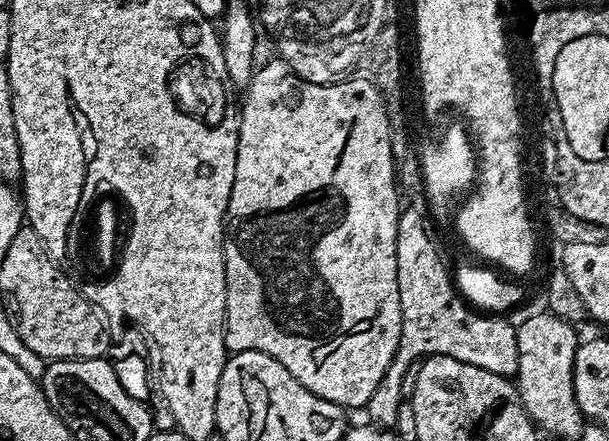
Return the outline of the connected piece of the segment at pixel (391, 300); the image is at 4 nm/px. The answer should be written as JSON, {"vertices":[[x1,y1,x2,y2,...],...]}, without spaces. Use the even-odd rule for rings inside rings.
{"vertices":[[274,61,259,68,252,76,252,82,246,88,246,94,243,96,242,106,238,111,240,120,240,136,238,137,238,153,236,154,236,168,234,169,234,185,230,189,228,198,228,213,224,220,224,268,226,269,226,313,224,314,224,345,229,352,237,351,261,351,274,361,278,361,310,393,321,395,326,401,334,401,338,406,351,409,358,407,364,409,370,401,371,394,378,387,378,381,390,369,390,361,394,361,394,353,398,349,400,340,400,298,398,297,398,261,396,260,396,242,398,241,398,221,402,210,400,203,401,192,398,190,396,180,396,165,391,153,391,125,388,120,387,105,384,103,384,97,380,94,379,88,373,83,371,78,356,79,357,77,348,77,339,83,307,83,305,79,298,78,295,73,285,65,284,62]]}

